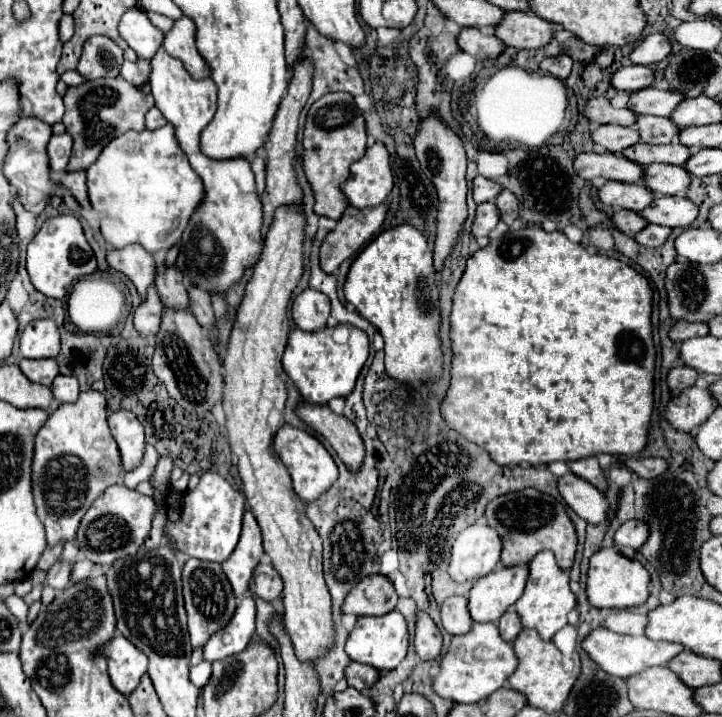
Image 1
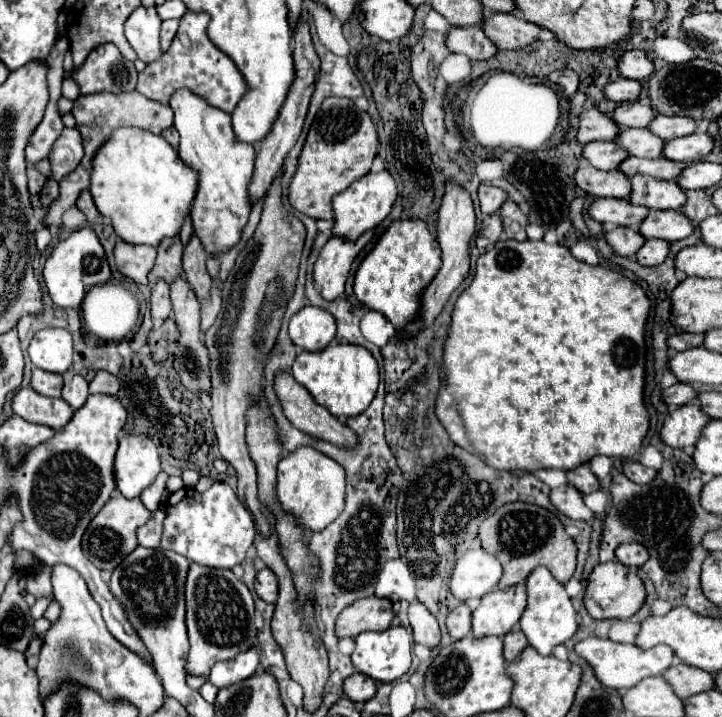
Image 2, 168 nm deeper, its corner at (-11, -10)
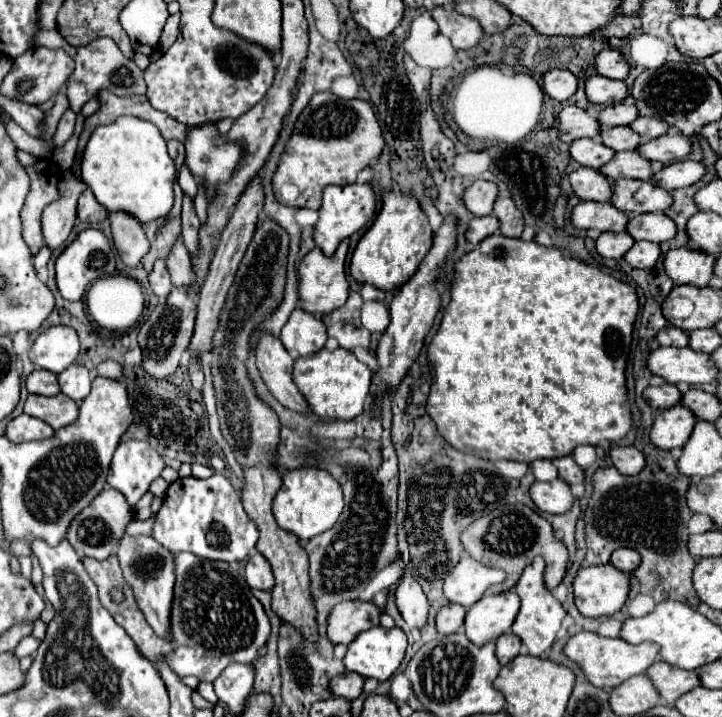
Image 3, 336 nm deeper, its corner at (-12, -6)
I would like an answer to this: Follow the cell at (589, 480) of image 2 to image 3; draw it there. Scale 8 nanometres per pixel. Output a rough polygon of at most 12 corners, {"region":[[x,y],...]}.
{"region":[[572,456],[554,458],[558,476],[568,484],[582,484],[584,472]]}

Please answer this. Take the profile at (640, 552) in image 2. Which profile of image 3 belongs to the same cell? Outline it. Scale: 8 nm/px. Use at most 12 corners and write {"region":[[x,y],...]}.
{"region":[[630,548],[612,552],[610,562],[624,574],[640,564],[640,554]]}

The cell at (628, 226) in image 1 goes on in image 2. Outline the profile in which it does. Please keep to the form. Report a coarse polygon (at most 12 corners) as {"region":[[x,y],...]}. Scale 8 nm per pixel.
{"region":[[621,228],[605,238],[621,256],[635,256],[645,244],[637,230]]}

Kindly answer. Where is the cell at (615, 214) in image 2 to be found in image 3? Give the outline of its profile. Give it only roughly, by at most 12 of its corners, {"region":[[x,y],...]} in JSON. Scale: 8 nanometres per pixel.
{"region":[[580,202],[570,212],[576,230],[622,232],[628,216],[608,202]]}

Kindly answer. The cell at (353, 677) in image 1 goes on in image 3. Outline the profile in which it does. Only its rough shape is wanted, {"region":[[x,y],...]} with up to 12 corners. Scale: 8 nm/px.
{"region":[[350,674],[334,676],[330,694],[354,700],[362,694],[364,678]]}

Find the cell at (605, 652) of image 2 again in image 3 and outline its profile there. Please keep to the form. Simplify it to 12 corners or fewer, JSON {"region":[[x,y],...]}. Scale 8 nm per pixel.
{"region":[[578,632],[564,654],[612,690],[658,660],[654,642]]}

